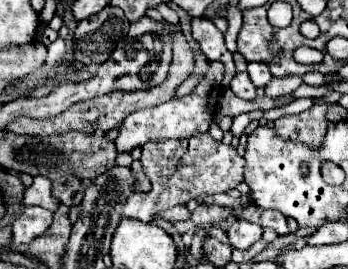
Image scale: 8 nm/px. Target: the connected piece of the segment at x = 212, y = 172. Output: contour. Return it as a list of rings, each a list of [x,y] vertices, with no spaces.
[[[207,132],[195,134],[187,140],[157,140],[143,144],[141,148],[141,166],[147,178],[151,180],[151,192],[133,194],[125,208],[123,218],[135,218],[141,222],[151,222],[157,214],[177,204],[187,204],[197,196],[225,194],[243,182],[245,158],[231,144],[217,142]]]

